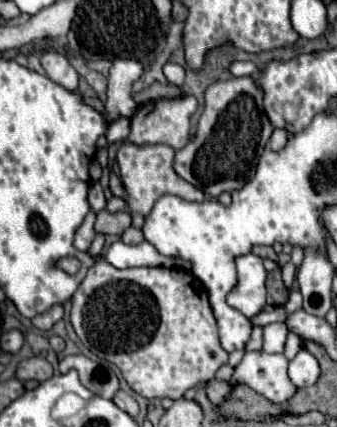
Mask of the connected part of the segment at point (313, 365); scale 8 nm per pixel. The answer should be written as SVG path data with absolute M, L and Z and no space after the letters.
M301 349L295 359L289 361L289 379L295 387L311 387L319 379L319 363L307 349Z

